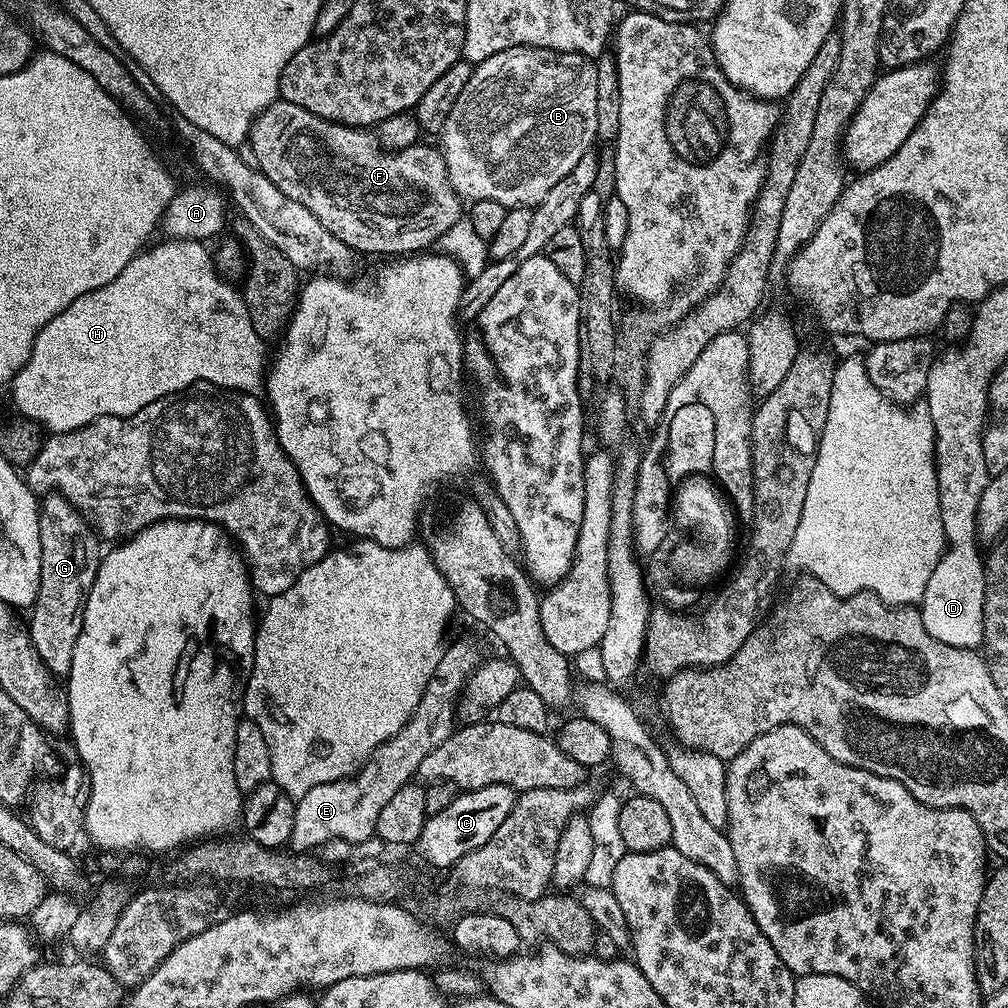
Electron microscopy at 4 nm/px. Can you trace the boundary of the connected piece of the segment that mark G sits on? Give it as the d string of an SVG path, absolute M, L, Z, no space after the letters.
M48 494L39 501L40 516L38 517L38 534L40 535L40 581L38 582L38 594L36 601L30 609L32 617L28 620L26 635L32 641L32 648L43 662L45 670L53 677L67 677L70 670L70 662L74 656L74 642L78 642L78 634L82 628L84 617L84 600L92 589L92 583L96 577L96 569L100 567L102 548L99 548L98 537L93 525L89 524L77 508L69 504L65 496Z

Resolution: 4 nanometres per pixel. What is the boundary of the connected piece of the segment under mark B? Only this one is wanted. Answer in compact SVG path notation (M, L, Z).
M510 46L510 50L502 50L481 64L475 65L470 74L470 82L458 94L458 102L454 102L454 110L450 110L450 118L446 118L443 130L438 134L438 147L444 154L446 170L452 183L452 188L465 201L489 200L498 202L503 208L532 208L542 202L560 178L570 174L570 170L577 166L582 156L594 148L596 141L597 123L597 83L596 61L591 56L584 56L580 52L555 52L549 48L535 48L534 46Z

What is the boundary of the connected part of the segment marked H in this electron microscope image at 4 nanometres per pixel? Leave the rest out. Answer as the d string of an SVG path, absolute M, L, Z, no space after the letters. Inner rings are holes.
M171 238L163 241L165 244L153 243L147 250L142 250L132 259L114 278L114 282L106 282L98 290L90 290L90 294L82 294L66 306L66 310L59 312L34 338L34 346L30 350L30 358L22 370L10 385L12 400L21 417L39 424L45 433L55 434L58 432L69 432L78 430L90 422L94 422L103 416L132 416L150 402L158 402L158 398L166 398L175 392L181 392L192 384L213 384L215 388L228 388L232 392L259 393L263 389L266 379L266 356L264 360L265 341L254 330L250 322L250 314L246 310L246 302L239 291L231 288L229 281L217 271L210 252L204 248L205 245L199 240L173 240Z

